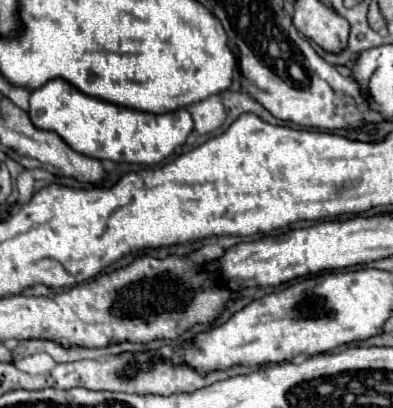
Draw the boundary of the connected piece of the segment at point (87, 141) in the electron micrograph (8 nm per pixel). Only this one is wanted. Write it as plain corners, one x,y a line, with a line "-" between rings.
51,79
41,89
31,93
29,117
37,129
55,131
73,151
115,163
157,165
181,147
193,131
193,121
187,111
173,111
169,115
135,111
89,97
65,79

